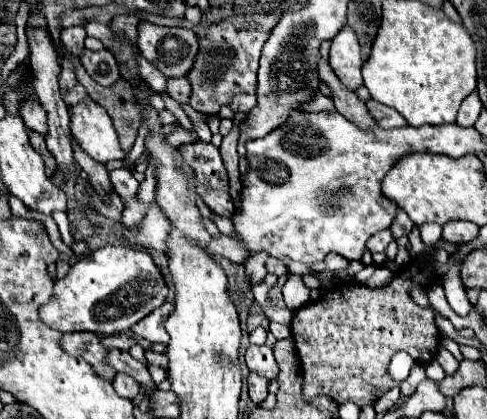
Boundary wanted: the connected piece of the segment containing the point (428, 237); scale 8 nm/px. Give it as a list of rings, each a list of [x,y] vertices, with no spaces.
[[[430,222],[430,224],[422,224],[420,226],[420,234],[422,234],[422,242],[428,246],[428,248],[434,248],[440,238],[442,238],[442,226],[436,224],[436,222]]]

